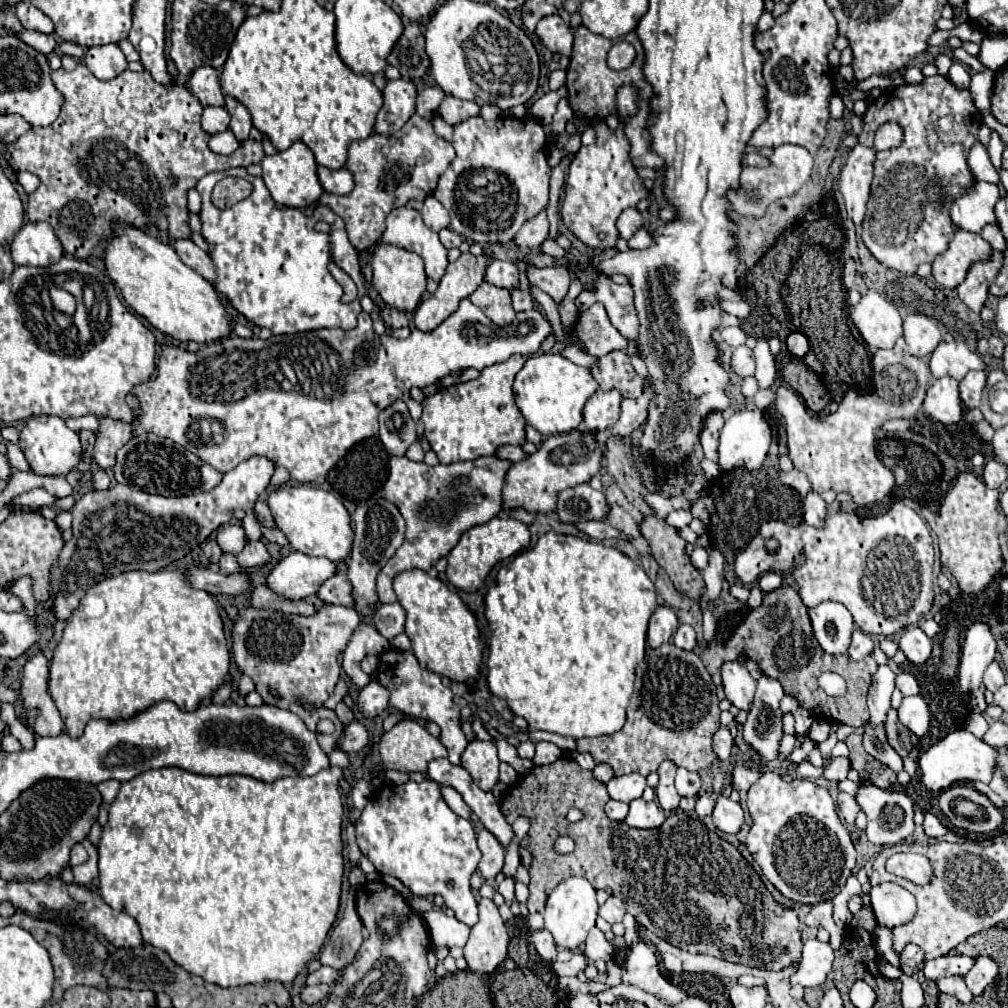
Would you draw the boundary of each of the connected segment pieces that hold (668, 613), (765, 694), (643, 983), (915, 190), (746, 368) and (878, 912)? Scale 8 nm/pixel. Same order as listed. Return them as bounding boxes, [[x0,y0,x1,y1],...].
[[647,605,679,649],[741,675,785,761],[621,941,687,1005],[859,75,983,275],[731,347,755,377],[869,882,915,929]]

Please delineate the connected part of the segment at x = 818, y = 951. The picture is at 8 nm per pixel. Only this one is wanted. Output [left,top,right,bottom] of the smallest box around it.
[791,937,833,987]

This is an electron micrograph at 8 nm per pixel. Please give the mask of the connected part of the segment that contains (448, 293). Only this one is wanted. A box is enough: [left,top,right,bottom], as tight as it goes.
[413,253,487,333]

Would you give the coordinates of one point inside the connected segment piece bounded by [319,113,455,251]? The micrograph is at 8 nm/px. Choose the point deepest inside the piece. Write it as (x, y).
(405, 166)

